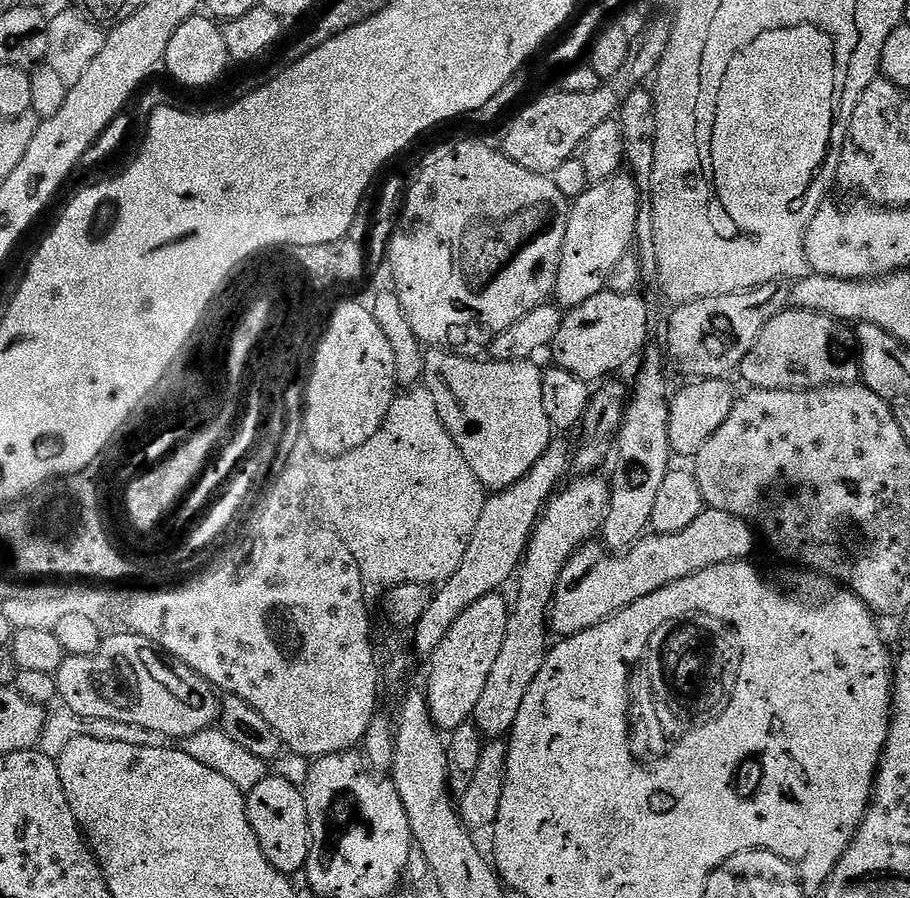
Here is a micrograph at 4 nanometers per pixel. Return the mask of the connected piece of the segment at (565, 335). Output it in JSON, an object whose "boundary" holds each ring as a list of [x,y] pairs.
{"boundary":[[[603,291],[594,294],[594,298],[586,298],[577,308],[567,309],[562,326],[558,326],[558,334],[554,334],[554,342],[550,349],[555,367],[574,374],[580,380],[603,382],[617,375],[619,368],[624,368],[632,359],[639,357],[649,347],[648,331],[652,328],[652,312],[640,294],[618,294]]]}

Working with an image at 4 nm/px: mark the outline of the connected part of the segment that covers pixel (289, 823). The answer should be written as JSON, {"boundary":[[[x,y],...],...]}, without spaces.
{"boundary":[[[269,774],[264,777],[254,790],[246,793],[246,803],[248,806],[248,821],[258,838],[258,846],[262,846],[262,854],[274,870],[278,870],[283,876],[289,878],[295,877],[295,872],[303,873],[305,871],[308,855],[312,852],[312,835],[308,829],[308,815],[306,814],[306,802],[304,793],[299,783],[291,784],[284,776],[275,776]]]}

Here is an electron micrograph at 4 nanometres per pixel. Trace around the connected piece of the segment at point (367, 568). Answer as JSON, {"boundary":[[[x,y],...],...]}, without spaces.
{"boundary":[[[417,386],[397,395],[378,430],[378,434],[374,434],[374,438],[370,438],[370,442],[350,450],[345,456],[329,456],[321,459],[319,463],[317,468],[311,469],[314,499],[323,519],[324,516],[328,519],[329,525],[327,524],[327,527],[338,538],[342,538],[342,542],[346,542],[350,554],[354,554],[354,562],[358,562],[358,570],[362,570],[364,579],[369,585],[386,584],[385,586],[393,586],[418,583],[439,586],[451,578],[454,570],[458,570],[458,566],[462,566],[462,558],[466,555],[466,546],[470,546],[470,538],[474,538],[474,526],[478,526],[478,518],[482,518],[486,489],[480,485],[478,478],[474,478],[474,470],[470,470],[470,462],[466,462],[466,458],[462,458],[462,450],[458,450],[458,442],[454,442],[454,438],[450,438],[442,418],[438,418],[438,406],[434,406],[434,398],[427,388]]]}

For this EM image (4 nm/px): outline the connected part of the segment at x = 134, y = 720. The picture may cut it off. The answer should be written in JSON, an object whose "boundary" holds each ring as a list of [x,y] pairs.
{"boundary":[[[120,630],[117,636],[101,639],[100,649],[89,656],[65,655],[62,666],[55,674],[56,695],[59,703],[81,720],[109,720],[126,722],[142,730],[158,730],[158,734],[171,736],[182,742],[188,736],[213,727],[218,720],[218,692],[197,672],[190,670],[178,658],[169,656],[151,640]]]}

